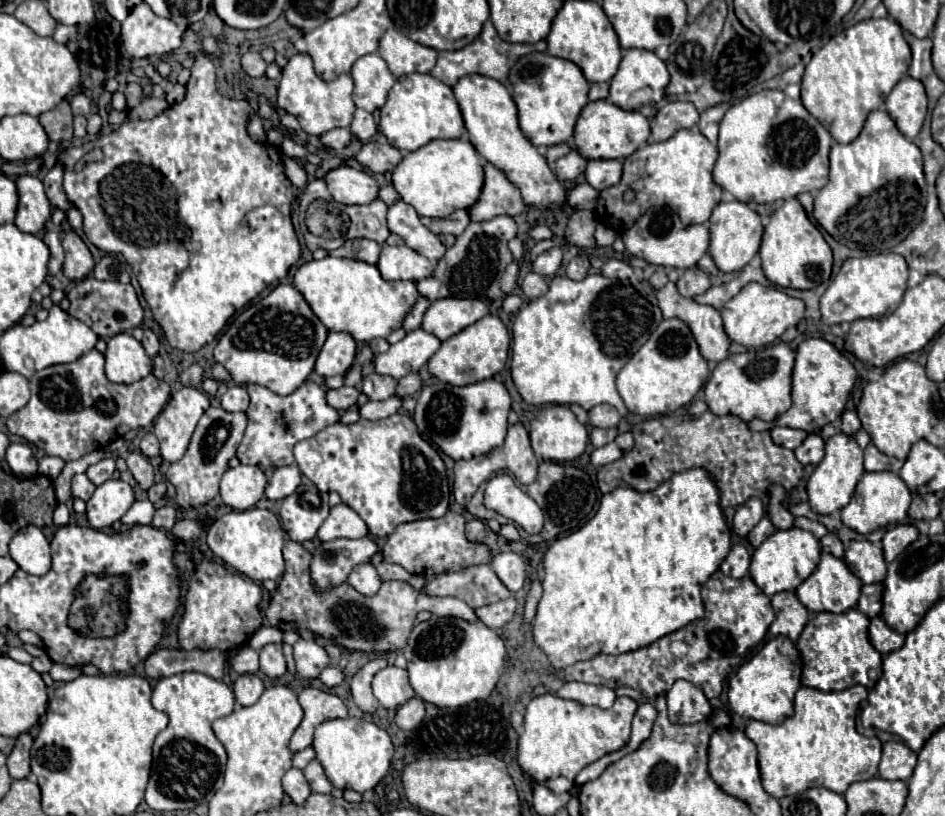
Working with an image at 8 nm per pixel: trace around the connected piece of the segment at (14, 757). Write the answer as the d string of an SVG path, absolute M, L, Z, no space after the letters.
M20 734L16 738L16 746L8 754L8 762L6 762L12 778L26 778L30 774L30 746L32 746L30 734Z

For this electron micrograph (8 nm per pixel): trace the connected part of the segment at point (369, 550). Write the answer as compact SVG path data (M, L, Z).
M368 536L360 540L338 538L332 542L322 542L314 550L314 560L310 568L316 588L328 590L346 582L350 570L362 562L368 562L376 554L376 550L376 542Z

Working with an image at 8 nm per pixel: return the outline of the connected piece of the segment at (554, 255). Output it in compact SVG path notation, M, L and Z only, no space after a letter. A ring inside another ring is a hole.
M550 248L532 262L532 272L540 276L554 276L560 270L560 264L562 264L562 250Z

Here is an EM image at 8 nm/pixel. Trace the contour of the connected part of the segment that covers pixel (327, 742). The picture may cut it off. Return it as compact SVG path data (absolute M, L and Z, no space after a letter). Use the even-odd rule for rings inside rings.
M336 718L322 722L314 732L312 746L328 780L340 790L350 788L360 794L372 790L386 776L394 754L390 736L374 722L362 718L344 718L344 720Z

